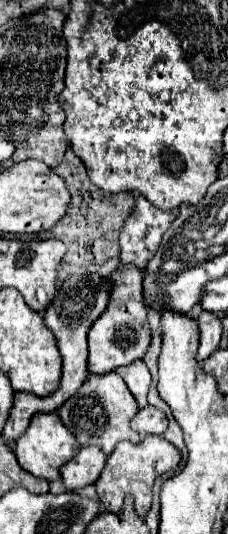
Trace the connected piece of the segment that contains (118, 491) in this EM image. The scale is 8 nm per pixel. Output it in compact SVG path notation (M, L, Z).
M147 436L143 438L139 444L131 444L131 442L119 442L113 450L113 454L107 456L107 464L99 476L99 480L95 482L97 494L99 494L99 502L105 506L107 512L117 514L123 506L123 498L125 494L131 494L135 498L135 512L137 516L145 518L145 514L151 508L151 488L153 482L173 470L181 460L181 452L167 442L163 436Z

